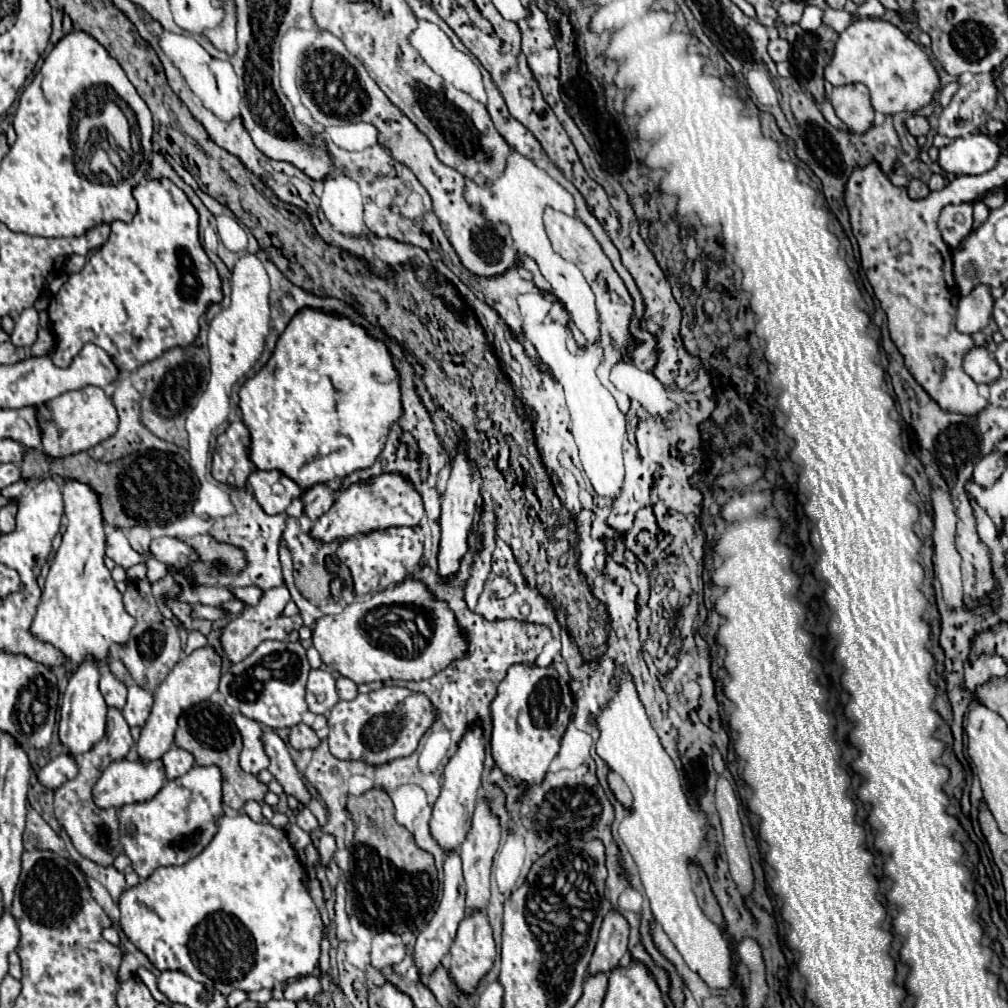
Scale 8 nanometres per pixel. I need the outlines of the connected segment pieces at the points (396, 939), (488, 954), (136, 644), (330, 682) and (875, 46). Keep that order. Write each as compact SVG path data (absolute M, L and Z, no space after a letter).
M384 931L384 933L374 935L370 955L372 955L372 965L382 971L386 965L394 967L396 963L400 963L406 955L406 947L400 935L392 931Z
M474 911L474 913L466 913L464 921L460 921L460 929L456 933L456 941L452 943L450 949L450 973L454 977L454 981L458 983L458 987L464 993L472 993L478 985L478 981L490 971L494 957L492 957L492 949L494 949L494 937L492 937L492 927L488 923L488 917L484 915L484 911Z
M128 579L128 589L122 595L126 611L136 619L136 625L132 627L130 639L124 645L116 645L116 653L120 661L126 665L130 677L134 683L146 687L146 689L156 689L160 681L172 671L172 667L180 661L182 657L182 647L180 647L180 637L178 629L170 619L164 619L162 613L156 607L152 587L144 579Z
M312 669L308 675L306 687L306 703L312 713L330 713L330 709L338 703L335 680L328 669Z
M870 17L856 19L846 31L840 33L836 57L826 67L824 77L832 85L864 83L870 89L874 111L884 115L902 111L914 113L926 107L940 87L940 77L924 49L904 35L896 25Z

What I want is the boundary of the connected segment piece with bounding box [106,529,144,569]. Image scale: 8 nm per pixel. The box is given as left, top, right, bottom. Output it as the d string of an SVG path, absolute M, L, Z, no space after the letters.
M112 529L112 531L108 533L108 541L106 541L106 543L108 543L108 545L106 545L106 555L108 555L114 563L122 565L124 569L128 569L128 567L138 565L138 563L144 561L144 557L140 557L140 553L136 553L136 551L130 547L126 535L124 535L120 529Z

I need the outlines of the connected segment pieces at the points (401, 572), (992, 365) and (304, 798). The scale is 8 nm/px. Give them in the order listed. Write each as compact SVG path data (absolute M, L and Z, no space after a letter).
M418 525L416 527L392 527L384 531L374 531L370 535L344 539L336 555L350 569L350 575L354 581L352 593L356 595L356 599L362 599L362 597L368 597L372 593L378 593L382 589L396 585L408 575L414 575L420 567L422 545L424 545L424 537Z
M974 347L964 357L964 371L976 381L976 383L994 383L1000 377L998 363L990 357L990 353L984 347Z
M266 731L262 739L264 739L266 753L270 757L268 771L284 787L286 795L294 795L302 805L308 805L308 801L310 801L312 795L308 793L302 777L298 775L298 769L296 769L292 757L288 753L286 743L274 731Z

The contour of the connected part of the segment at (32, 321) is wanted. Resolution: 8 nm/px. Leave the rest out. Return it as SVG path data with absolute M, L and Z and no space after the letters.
M28 307L24 309L24 313L20 315L20 319L16 321L16 327L14 327L14 333L10 337L10 341L16 345L16 347L24 347L24 345L32 345L36 341L36 335L38 335L38 311L34 307Z

